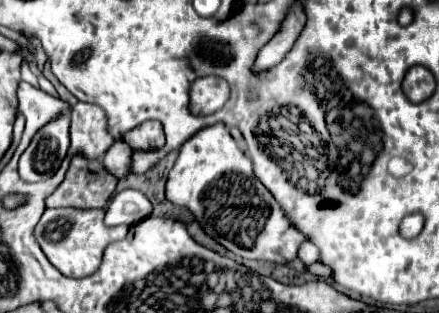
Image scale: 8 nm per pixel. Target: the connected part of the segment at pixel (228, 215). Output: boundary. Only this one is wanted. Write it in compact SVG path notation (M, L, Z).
M214 123L190 137L166 181L166 199L188 207L206 235L234 255L286 265L308 237L296 229L272 193L254 177L252 161L240 151L224 123Z

